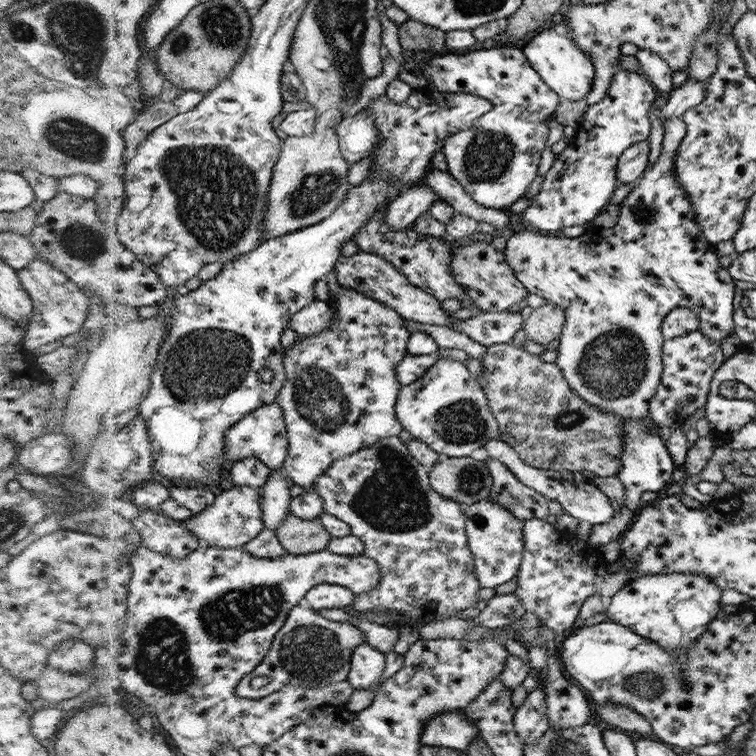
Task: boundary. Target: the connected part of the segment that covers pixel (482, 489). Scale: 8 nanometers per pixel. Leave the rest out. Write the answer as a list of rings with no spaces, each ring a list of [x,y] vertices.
[[[470,456],[443,457],[428,472],[432,488],[463,507],[488,498],[493,490],[493,472],[489,465]]]

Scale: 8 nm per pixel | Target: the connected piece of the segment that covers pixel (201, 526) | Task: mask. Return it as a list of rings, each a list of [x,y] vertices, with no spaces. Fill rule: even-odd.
[[[237,486],[223,491],[216,502],[203,513],[195,514],[182,522],[186,528],[201,538],[204,545],[225,549],[240,549],[257,539],[267,526],[264,516],[263,500],[258,490],[251,486]]]

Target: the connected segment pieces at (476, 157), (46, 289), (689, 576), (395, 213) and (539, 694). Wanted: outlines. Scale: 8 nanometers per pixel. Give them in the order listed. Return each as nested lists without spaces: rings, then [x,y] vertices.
[[[492,47],[468,52],[437,53],[428,62],[422,62],[418,68],[427,77],[428,86],[440,92],[460,92],[472,96],[480,96],[489,100],[493,107],[478,118],[476,124],[466,134],[458,131],[450,135],[442,152],[448,164],[447,172],[464,187],[466,194],[478,205],[485,208],[508,210],[518,198],[523,198],[538,174],[540,154],[546,150],[548,140],[548,120],[553,118],[558,106],[558,93],[542,80],[537,69],[529,63],[524,50],[518,47]]]
[[[40,257],[17,274],[33,302],[33,313],[27,323],[26,336],[23,339],[24,350],[32,353],[35,348],[80,332],[89,315],[90,302],[87,294],[73,280],[56,269],[48,260],[44,261]]]
[[[698,572],[647,574],[630,580],[608,599],[607,620],[648,637],[664,648],[683,654],[704,635],[720,610],[722,591],[716,580]]]
[[[418,185],[402,191],[388,206],[386,211],[386,224],[398,232],[413,226],[413,223],[432,207],[439,198],[436,192],[428,185]]]
[[[540,687],[529,692],[524,704],[517,708],[513,723],[524,746],[536,744],[536,740],[549,730],[551,726],[546,718],[546,694]]]

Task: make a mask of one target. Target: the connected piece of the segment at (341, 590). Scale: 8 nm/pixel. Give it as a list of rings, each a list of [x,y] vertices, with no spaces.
[[[321,584],[310,591],[306,601],[313,609],[330,610],[331,608],[345,609],[356,599],[353,589],[341,584]]]

